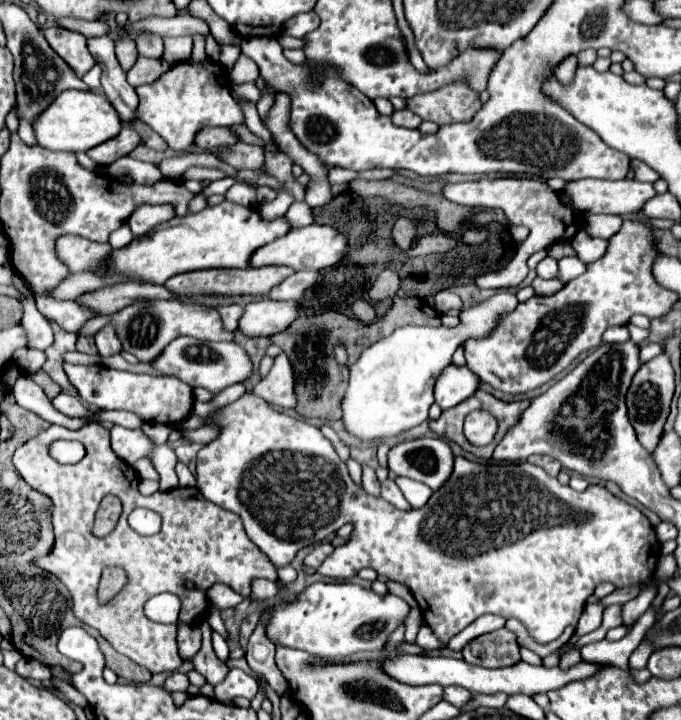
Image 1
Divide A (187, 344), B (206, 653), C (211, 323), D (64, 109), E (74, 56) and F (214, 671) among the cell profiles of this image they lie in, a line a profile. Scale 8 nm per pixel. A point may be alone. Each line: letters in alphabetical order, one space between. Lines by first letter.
A
B F
C
D
E

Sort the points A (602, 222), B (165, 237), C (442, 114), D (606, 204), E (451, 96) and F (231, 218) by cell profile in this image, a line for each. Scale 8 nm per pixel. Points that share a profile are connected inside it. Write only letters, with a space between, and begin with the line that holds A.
A
B F
C E
D

